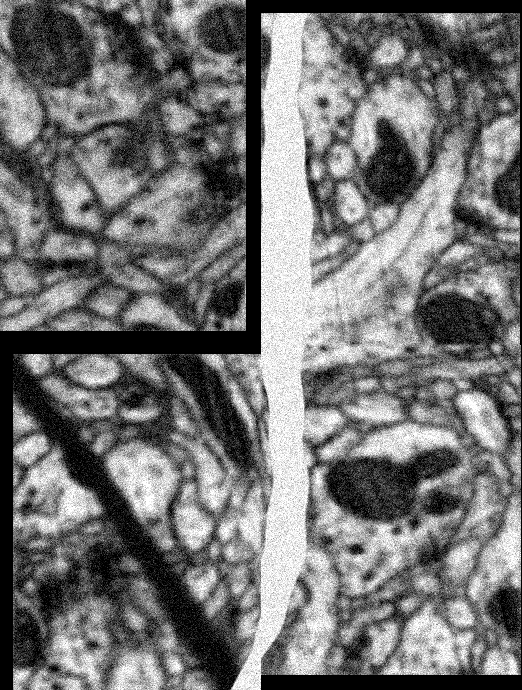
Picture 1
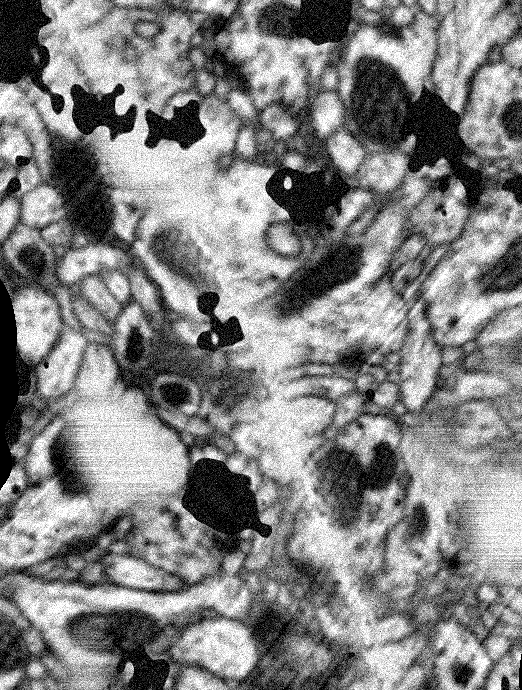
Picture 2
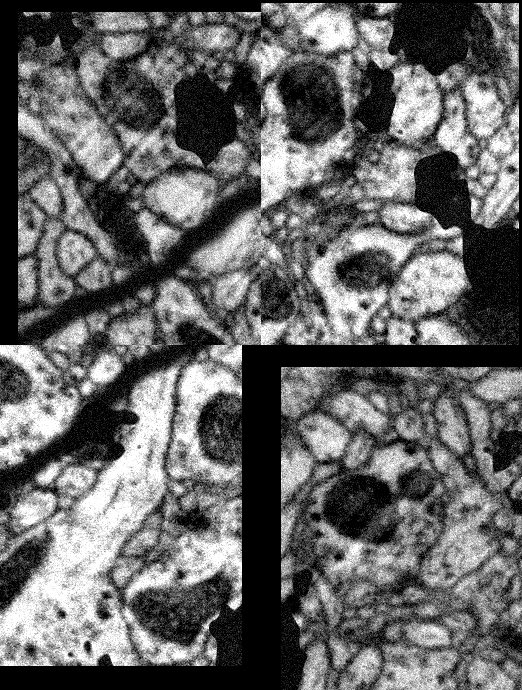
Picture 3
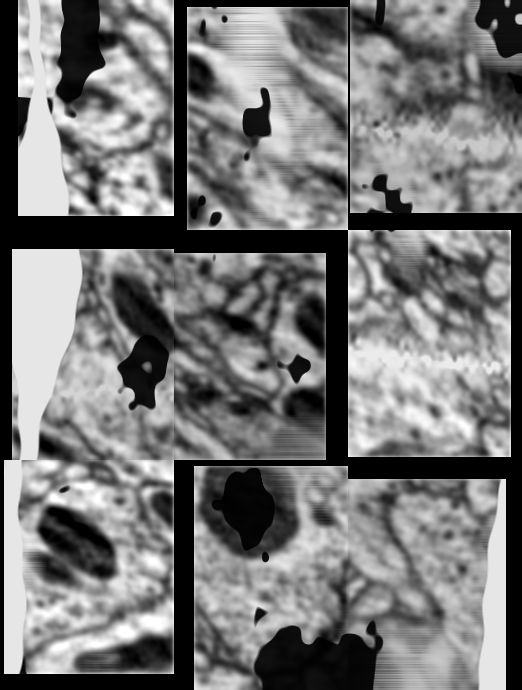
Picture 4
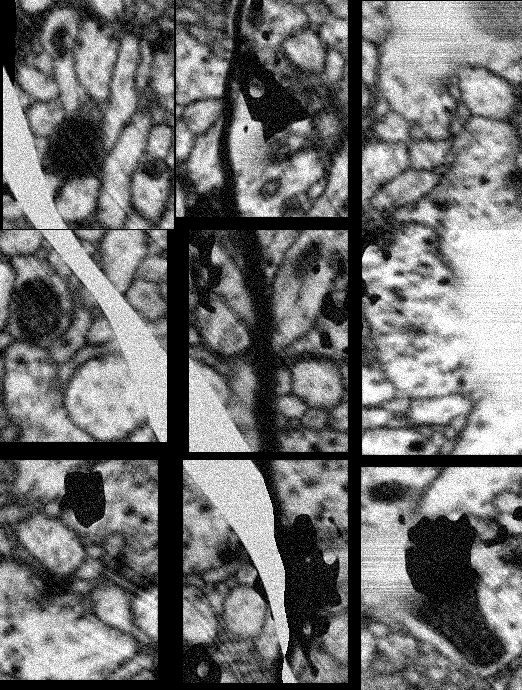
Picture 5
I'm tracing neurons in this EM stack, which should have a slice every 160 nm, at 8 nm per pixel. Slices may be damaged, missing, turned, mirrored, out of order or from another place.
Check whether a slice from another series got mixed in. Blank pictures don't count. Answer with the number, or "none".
4

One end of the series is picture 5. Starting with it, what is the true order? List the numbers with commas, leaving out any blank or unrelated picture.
5, 2, 3, 1

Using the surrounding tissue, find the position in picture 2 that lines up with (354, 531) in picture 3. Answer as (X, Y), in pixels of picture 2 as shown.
(339, 516)

